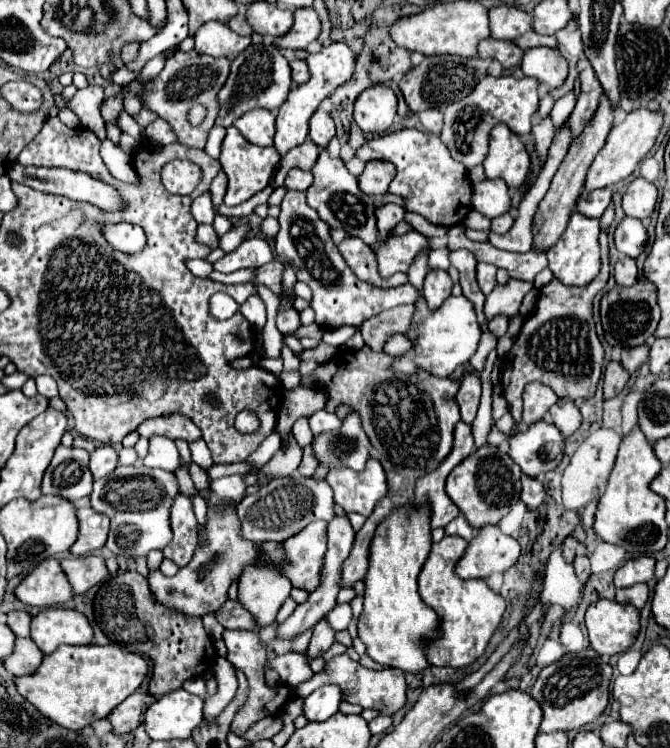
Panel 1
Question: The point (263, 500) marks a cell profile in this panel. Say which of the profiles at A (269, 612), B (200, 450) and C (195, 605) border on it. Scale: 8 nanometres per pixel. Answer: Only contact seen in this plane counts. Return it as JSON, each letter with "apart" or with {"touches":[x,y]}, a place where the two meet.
{"A":{"touches":[270,541]},"B":"apart","C":{"touches":[240,524]}}

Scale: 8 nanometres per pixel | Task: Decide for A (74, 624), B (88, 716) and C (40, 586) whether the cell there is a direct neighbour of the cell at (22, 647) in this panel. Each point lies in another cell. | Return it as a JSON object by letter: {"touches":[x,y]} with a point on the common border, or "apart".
{"A":{"touches":[36,645]},"B":{"touches":[32,670]},"C":"apart"}

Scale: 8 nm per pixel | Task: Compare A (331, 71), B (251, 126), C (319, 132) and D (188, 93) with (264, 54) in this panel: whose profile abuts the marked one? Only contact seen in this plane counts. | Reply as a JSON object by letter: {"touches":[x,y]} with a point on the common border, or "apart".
{"A":{"touches":[283,101]},"B":{"touches":[253,109]},"C":"apart","D":{"touches":[217,93]}}

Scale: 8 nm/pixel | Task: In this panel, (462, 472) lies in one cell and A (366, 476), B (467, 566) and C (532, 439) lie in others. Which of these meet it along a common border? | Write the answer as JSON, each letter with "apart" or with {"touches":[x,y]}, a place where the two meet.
{"A":"apart","B":{"touches":[487,525]},"C":{"touches":[515,462]}}

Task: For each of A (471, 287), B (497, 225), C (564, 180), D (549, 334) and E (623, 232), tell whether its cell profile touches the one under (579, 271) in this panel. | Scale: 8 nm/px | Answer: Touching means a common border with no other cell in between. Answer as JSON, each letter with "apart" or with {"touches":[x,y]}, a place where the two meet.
{"A":"apart","B":"apart","C":{"touches":[562,232]},"D":{"touches":[593,277]},"E":"apart"}

